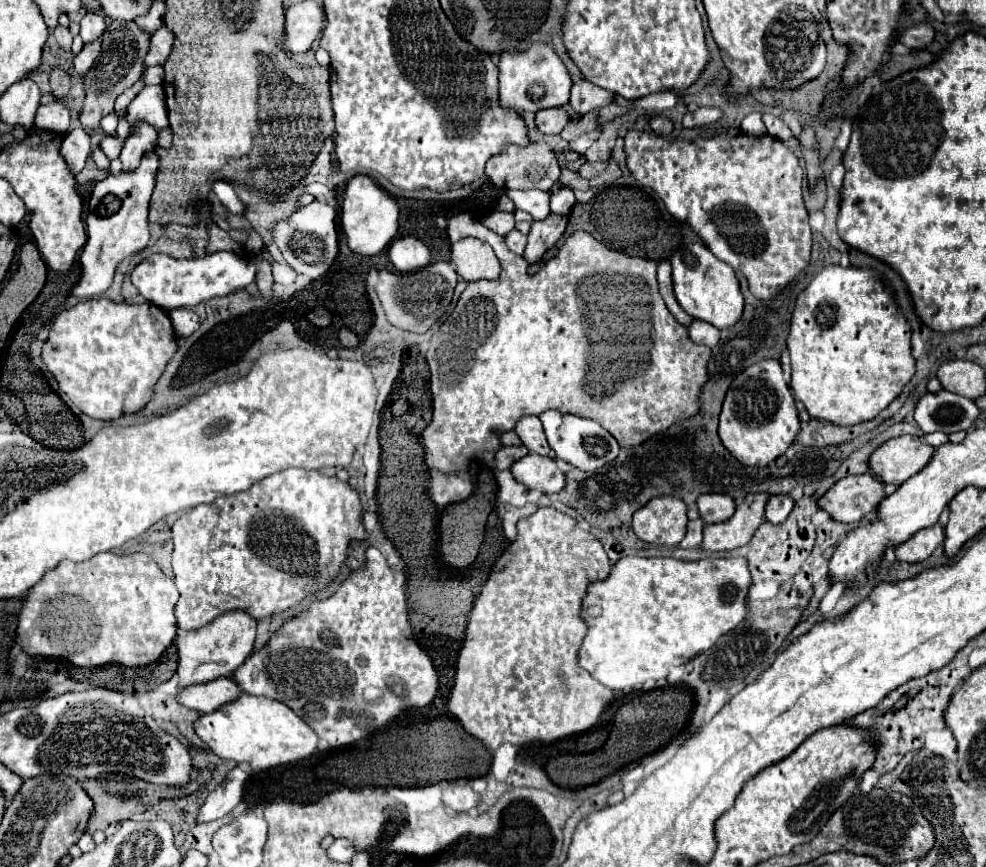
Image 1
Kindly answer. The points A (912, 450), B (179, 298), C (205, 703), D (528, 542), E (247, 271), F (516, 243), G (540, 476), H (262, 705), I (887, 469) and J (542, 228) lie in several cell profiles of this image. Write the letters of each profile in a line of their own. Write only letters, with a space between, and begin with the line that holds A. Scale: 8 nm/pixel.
A I
B E
C
D
F
G
H
J

